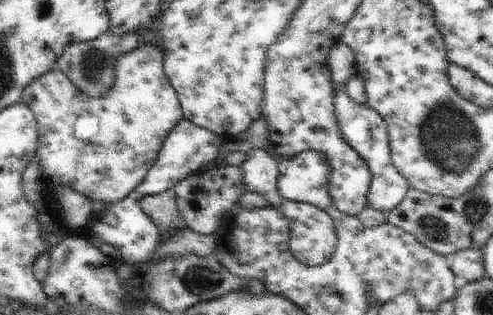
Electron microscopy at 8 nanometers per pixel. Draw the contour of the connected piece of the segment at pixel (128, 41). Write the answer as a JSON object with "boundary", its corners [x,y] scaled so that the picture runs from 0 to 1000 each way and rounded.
{"boundary":[[[219,98],[205,108],[195,127],[152,133],[136,146],[136,156],[112,197],[110,210],[120,225],[126,225],[174,305],[203,311],[229,276],[235,187],[245,171],[262,168],[284,143],[284,124],[274,105],[229,111]]]}

